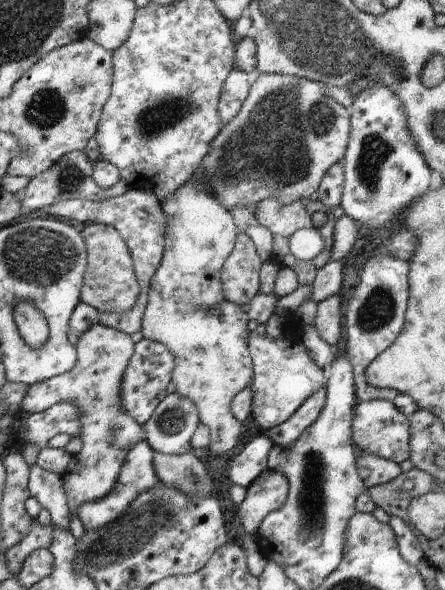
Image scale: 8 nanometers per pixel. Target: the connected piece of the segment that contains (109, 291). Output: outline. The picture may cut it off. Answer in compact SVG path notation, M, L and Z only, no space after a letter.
M92 222L80 232L87 252L87 266L84 272L80 302L92 306L103 313L117 312L128 314L132 310L140 294L140 286L134 273L134 262L126 242L122 240L116 228Z

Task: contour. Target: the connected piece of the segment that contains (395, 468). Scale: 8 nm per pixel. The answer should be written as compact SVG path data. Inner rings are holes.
M356 450L356 468L358 476L364 480L368 490L370 487L384 485L396 480L402 474L401 467L394 462L378 458L378 456Z

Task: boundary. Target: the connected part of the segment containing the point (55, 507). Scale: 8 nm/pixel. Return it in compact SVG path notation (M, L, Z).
M35 464L31 467L27 485L30 497L34 497L50 512L51 524L59 526L62 530L69 530L71 513L61 475L48 472Z

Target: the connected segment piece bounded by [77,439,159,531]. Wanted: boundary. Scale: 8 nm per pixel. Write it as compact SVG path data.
M142 439L132 446L124 459L119 477L116 479L115 487L106 496L99 498L97 501L85 502L80 504L77 510L77 517L82 521L86 531L96 530L115 521L131 504L140 493L150 490L154 487L159 478L156 476L152 457L154 456L153 448Z

